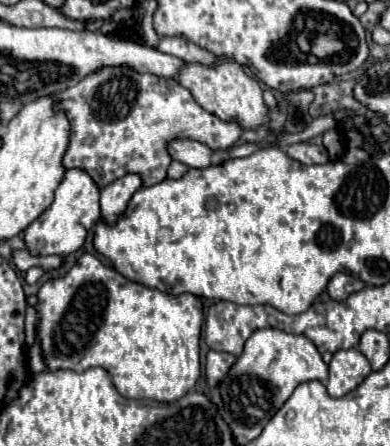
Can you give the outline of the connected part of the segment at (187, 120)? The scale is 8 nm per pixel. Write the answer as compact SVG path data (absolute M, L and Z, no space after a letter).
M104 67L94 75L82 79L76 87L66 89L56 97L54 103L56 111L66 113L70 121L70 145L62 159L64 169L82 169L86 171L98 189L114 183L114 179L124 177L126 173L136 173L142 177L142 185L150 187L166 179L168 165L172 163L168 155L168 143L172 139L194 139L194 141L208 141L210 149L228 149L232 147L242 129L236 123L220 121L216 115L204 111L188 89L184 89L176 81L168 81L150 73L136 73L128 67Z

